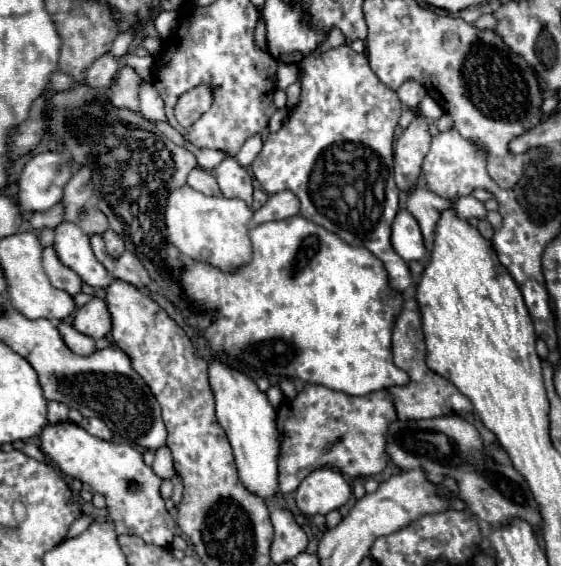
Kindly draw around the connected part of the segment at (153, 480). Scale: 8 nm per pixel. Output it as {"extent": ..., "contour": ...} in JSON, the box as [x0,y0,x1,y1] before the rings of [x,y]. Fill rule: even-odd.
{"extent":[41,421,177,547],"contour":[[[65,421],[47,425],[41,431],[41,451],[49,455],[63,473],[87,483],[95,493],[101,493],[107,501],[109,517],[117,533],[137,535],[145,543],[169,547],[175,537],[177,525],[165,507],[165,499],[159,493],[161,477],[153,473],[143,461],[143,453],[127,443],[113,443],[89,435],[79,425]]]}

